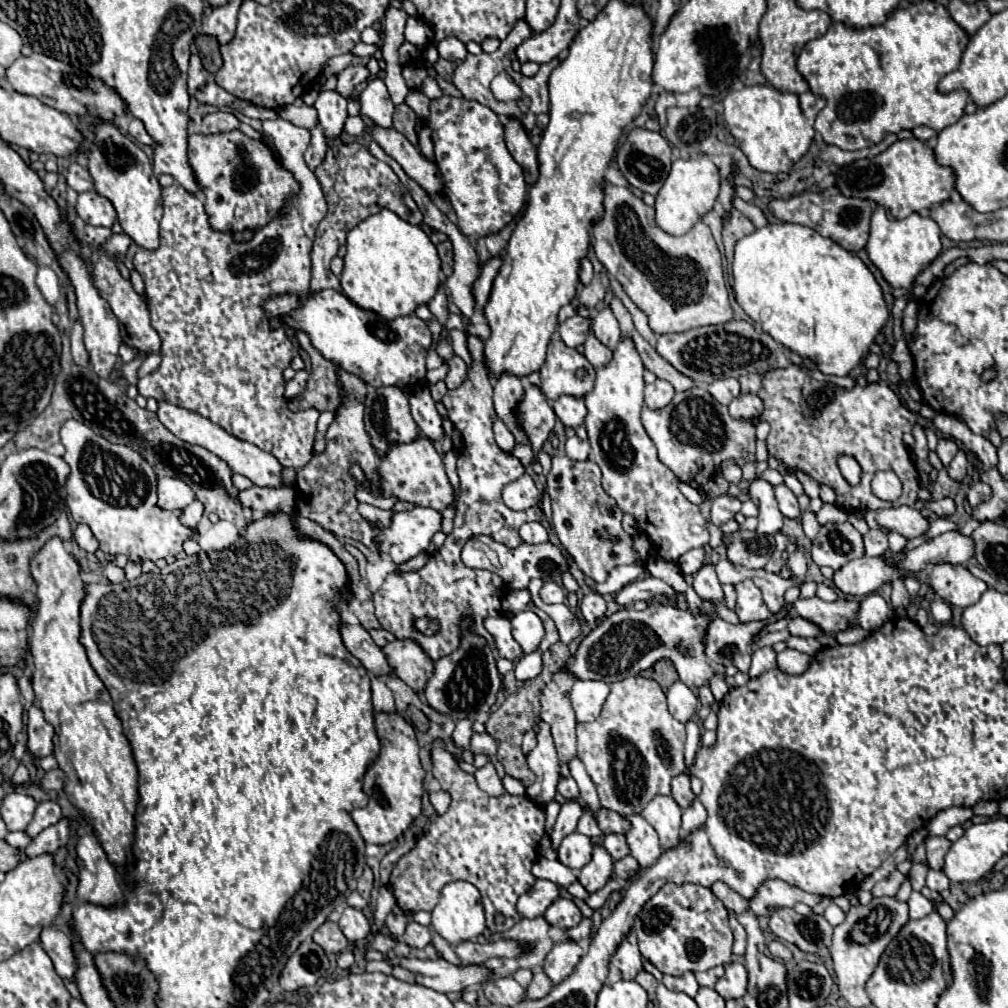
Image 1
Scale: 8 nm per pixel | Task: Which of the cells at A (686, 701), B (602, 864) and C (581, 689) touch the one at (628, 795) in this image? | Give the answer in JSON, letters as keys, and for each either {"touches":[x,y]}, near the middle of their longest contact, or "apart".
{"A":{"touches":[669,710]},"B":"apart","C":{"touches":[601,710]}}

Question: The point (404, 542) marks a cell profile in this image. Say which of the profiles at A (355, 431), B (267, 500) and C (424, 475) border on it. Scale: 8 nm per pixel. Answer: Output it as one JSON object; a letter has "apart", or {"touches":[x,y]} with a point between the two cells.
{"A":{"touches":[374,537]},"B":"apart","C":{"touches":[427,507]}}

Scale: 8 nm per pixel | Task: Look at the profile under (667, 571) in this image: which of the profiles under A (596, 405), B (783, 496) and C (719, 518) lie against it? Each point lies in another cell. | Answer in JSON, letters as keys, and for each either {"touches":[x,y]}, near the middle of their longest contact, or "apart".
{"A":{"touches":[665,559]},"B":"apart","C":"apart"}

